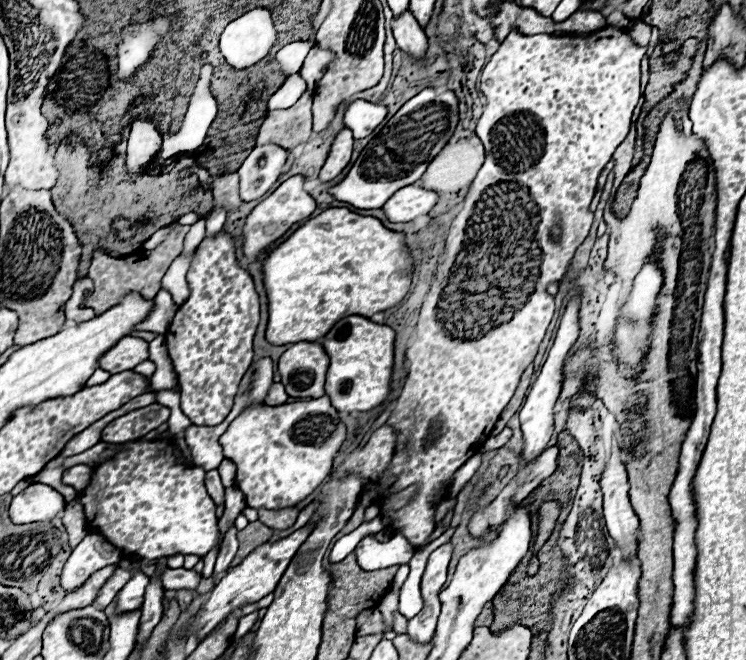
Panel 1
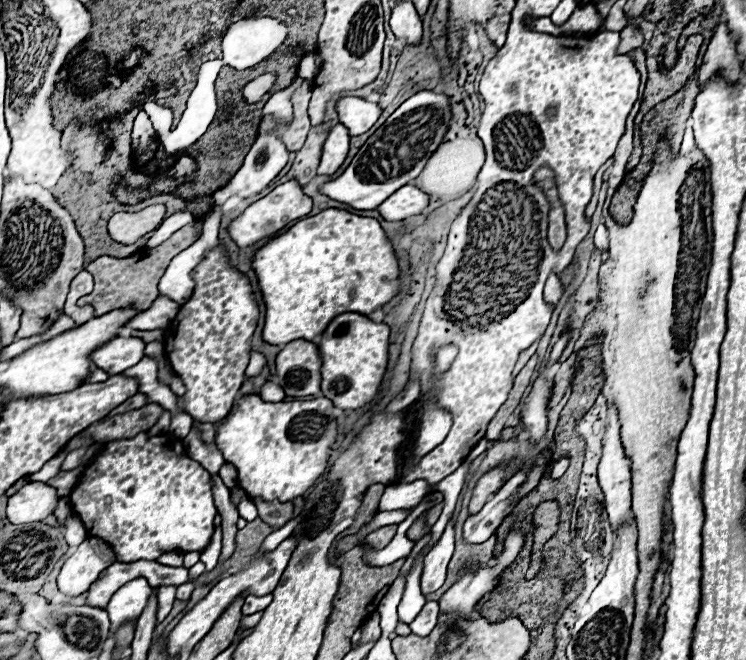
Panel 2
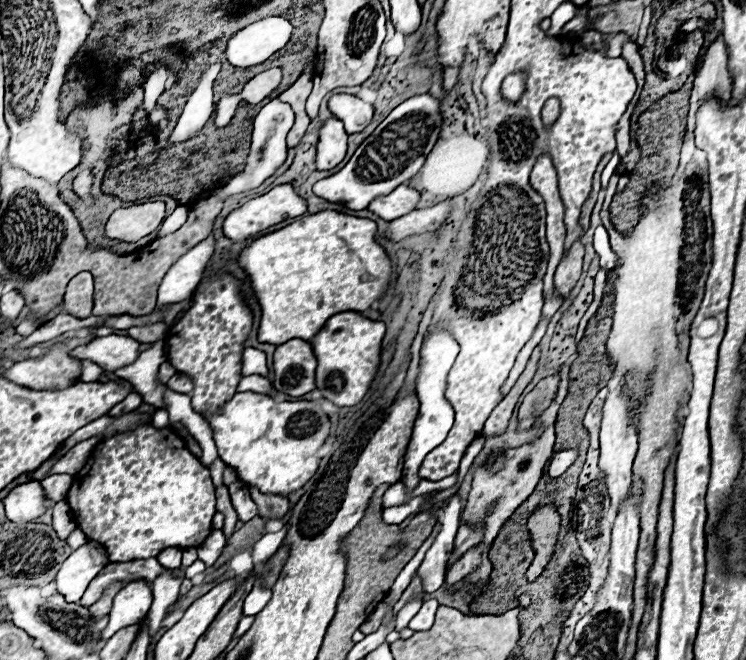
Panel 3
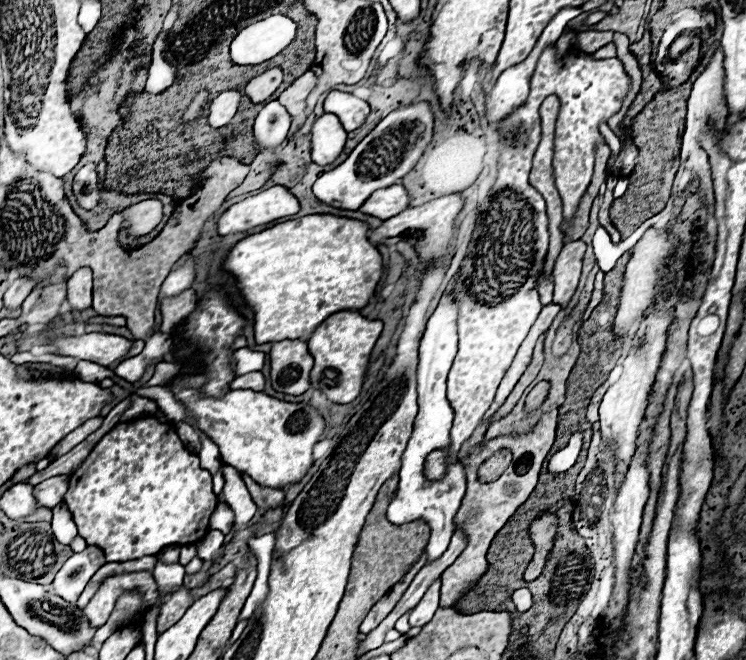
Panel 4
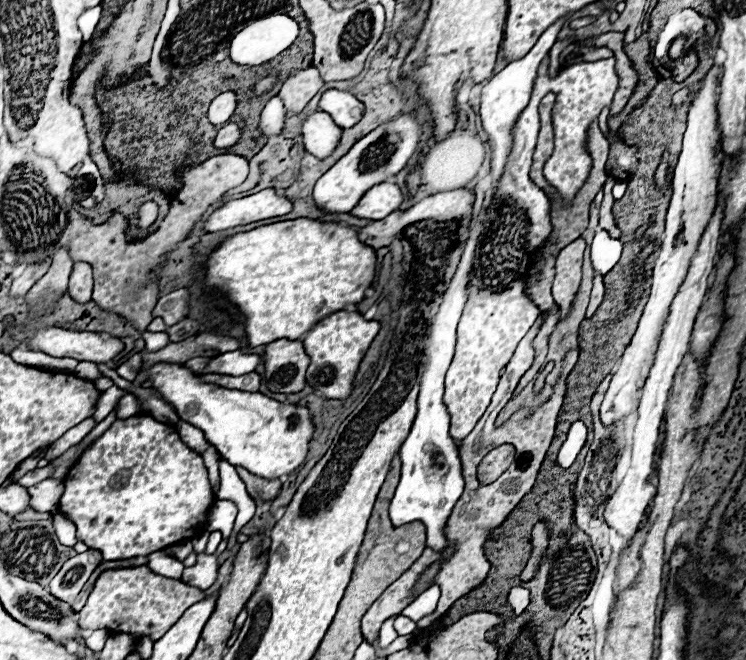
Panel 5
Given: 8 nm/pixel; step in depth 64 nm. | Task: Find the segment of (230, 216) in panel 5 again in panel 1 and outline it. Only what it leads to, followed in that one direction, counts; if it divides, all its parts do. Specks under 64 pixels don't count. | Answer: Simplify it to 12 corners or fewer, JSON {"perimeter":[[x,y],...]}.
{"perimeter":[[304,176],[282,182],[246,218],[242,250],[256,262],[314,210]]}

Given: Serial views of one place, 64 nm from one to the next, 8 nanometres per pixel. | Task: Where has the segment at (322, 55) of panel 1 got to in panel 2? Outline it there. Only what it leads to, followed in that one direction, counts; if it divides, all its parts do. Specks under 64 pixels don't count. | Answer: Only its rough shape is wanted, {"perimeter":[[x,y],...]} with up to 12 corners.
{"perimeter":[[310,52],[302,58],[298,76],[312,82],[322,66],[322,56]]}

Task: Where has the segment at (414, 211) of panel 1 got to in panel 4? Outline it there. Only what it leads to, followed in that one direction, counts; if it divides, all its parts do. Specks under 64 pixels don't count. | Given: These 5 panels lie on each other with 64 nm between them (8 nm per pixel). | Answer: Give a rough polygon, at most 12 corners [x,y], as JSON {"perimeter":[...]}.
{"perimeter":[[402,184],[376,190],[360,212],[388,220],[404,212],[410,194]]}

